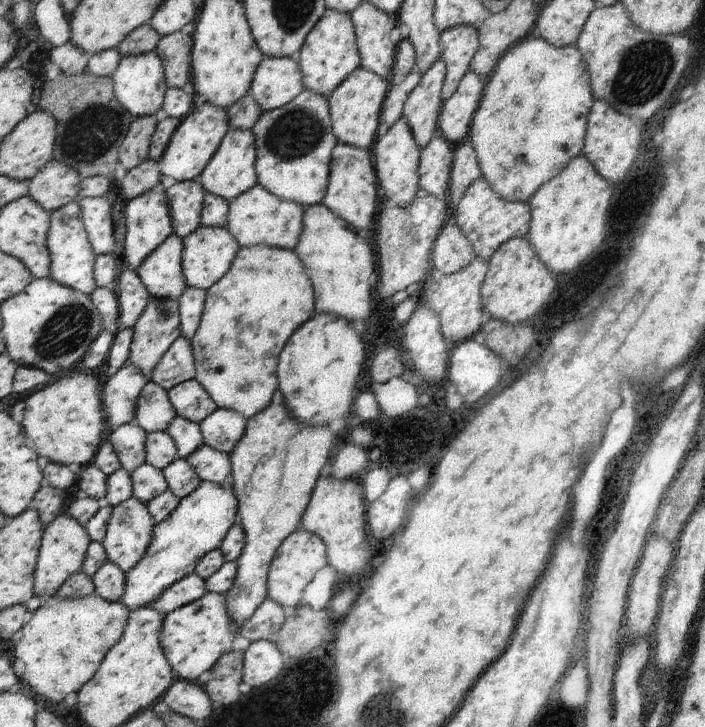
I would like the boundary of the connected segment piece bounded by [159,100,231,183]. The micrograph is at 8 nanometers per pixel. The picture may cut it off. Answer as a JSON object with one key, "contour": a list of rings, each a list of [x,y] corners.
{"contour":[[[206,100],[189,116],[182,119],[181,126],[173,133],[165,154],[159,160],[162,174],[173,177],[177,183],[197,180],[207,168],[211,157],[218,151],[219,145],[230,129],[230,116],[227,110]]]}

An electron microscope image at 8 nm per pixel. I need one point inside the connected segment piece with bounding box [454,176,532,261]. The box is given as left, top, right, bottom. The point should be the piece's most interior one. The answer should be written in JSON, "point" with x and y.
{"point":[489,221]}

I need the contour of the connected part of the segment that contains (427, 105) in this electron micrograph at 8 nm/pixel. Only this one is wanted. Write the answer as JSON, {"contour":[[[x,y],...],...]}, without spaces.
{"contour":[[[443,58],[439,59],[438,62],[431,67],[429,72],[422,75],[422,83],[414,90],[404,108],[404,117],[409,123],[409,128],[414,132],[414,137],[419,148],[425,148],[431,140],[434,139],[439,129],[439,115],[442,114],[442,106],[444,105],[442,101],[442,90],[446,82],[445,74],[447,74],[445,61]]]}

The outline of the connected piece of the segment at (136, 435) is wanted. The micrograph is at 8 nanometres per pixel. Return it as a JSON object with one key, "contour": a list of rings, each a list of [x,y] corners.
{"contour":[[[134,422],[110,430],[109,440],[113,443],[122,466],[130,473],[147,463],[147,437],[148,433]]]}

